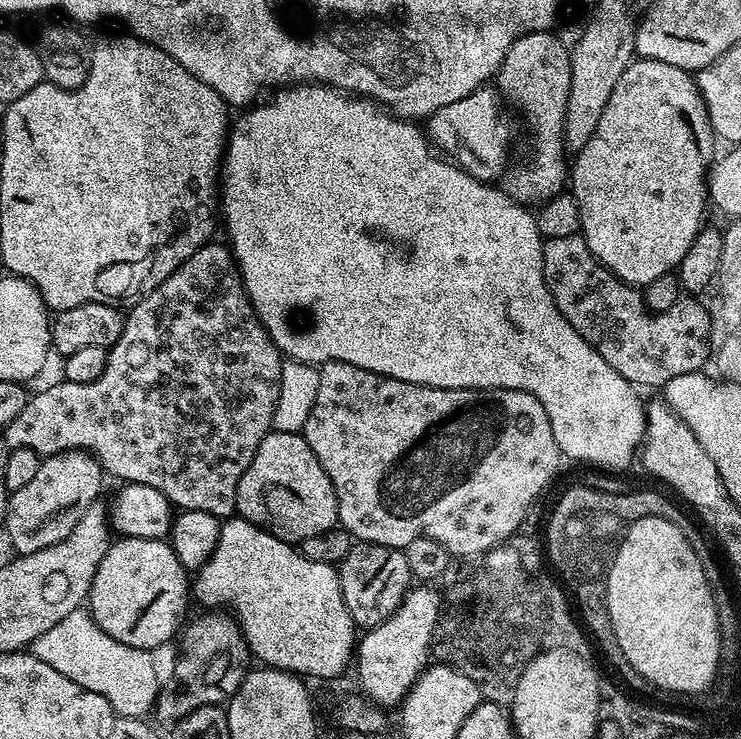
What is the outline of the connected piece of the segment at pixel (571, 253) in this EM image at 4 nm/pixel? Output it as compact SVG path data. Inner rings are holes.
M583 235L545 239L544 281L566 322L634 386L660 390L678 374L699 372L707 360L709 363L711 311L696 298L681 298L670 310L648 311L641 289L622 282L602 266Z

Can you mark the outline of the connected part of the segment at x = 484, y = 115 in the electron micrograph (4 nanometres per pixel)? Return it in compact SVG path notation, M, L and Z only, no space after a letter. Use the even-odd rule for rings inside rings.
M485 86L466 94L466 98L458 98L458 102L450 102L450 106L442 106L426 120L426 135L433 145L462 171L485 182L503 177L510 164L508 143L512 140L512 124L500 100L501 93L495 87Z

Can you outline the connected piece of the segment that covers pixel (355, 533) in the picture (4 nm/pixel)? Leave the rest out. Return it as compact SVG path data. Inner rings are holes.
M333 360L319 365L319 369L318 398L314 398L314 410L310 410L310 418L306 418L302 435L310 450L314 450L314 458L322 462L322 470L326 470L334 486L338 498L339 527L357 541L403 550L410 542L414 542L414 538L434 538L434 542L442 542L442 546L446 546L449 557L479 557L521 531L520 523L524 515L531 510L532 503L543 494L544 487L555 478L560 468L562 453L554 438L550 418L542 402L529 392L509 388L431 388L425 384L411 384L398 378L374 374L358 366L350 366L350 362Z

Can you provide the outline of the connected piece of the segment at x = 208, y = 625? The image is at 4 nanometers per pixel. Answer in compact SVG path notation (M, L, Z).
M227 615L225 616L200 616L192 625L189 623L183 629L184 641L180 644L180 657L177 658L176 665L172 668L172 689L169 692L168 689L161 691L156 697L154 716L157 716L158 719L175 722L202 706L223 705L231 700L235 692L240 689L240 683L250 671L248 643L240 632L239 624L233 622Z

